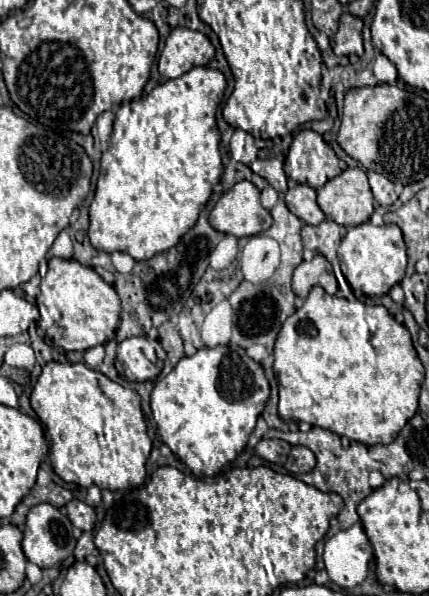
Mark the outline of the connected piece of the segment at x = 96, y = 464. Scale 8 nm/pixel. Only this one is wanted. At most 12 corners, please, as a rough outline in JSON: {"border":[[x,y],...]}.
{"border":[[48,362],[30,402],[64,482],[144,484],[138,392]]}

